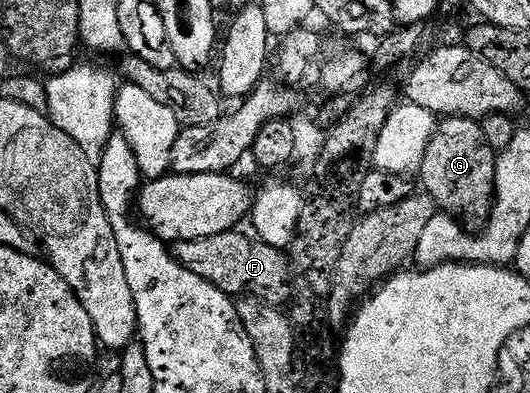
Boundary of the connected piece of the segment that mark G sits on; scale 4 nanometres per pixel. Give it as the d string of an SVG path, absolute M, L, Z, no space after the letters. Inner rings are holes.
M444 116L440 127L431 131L426 156L422 160L418 177L423 189L436 202L443 213L462 219L468 228L480 228L492 215L496 196L497 151L486 144L483 125L474 118Z

